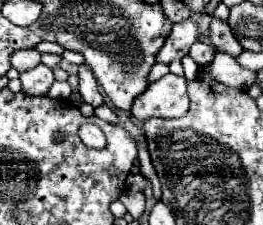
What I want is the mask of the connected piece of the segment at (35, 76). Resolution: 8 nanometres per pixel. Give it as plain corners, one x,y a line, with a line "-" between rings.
40,63
34,69
20,73
20,81
22,81
22,91
26,95
44,95
54,83
54,73
50,67

